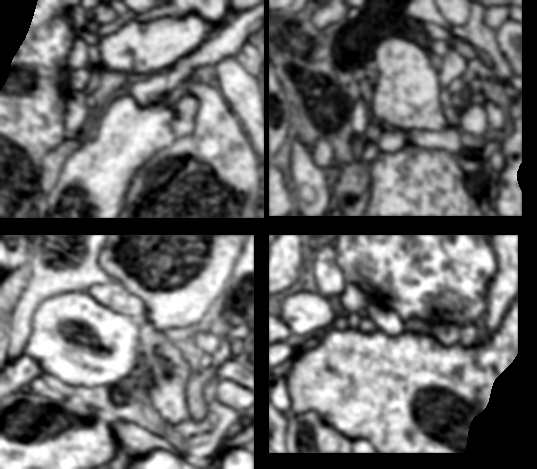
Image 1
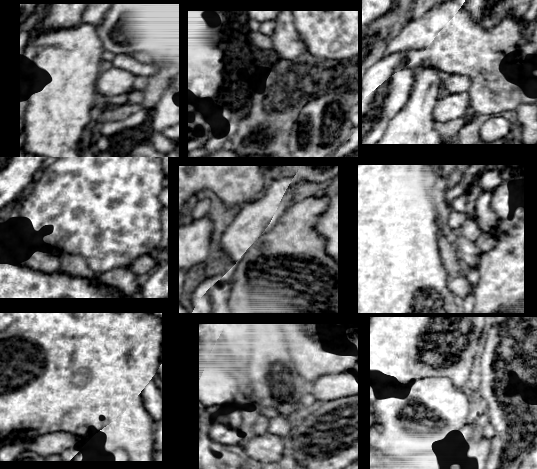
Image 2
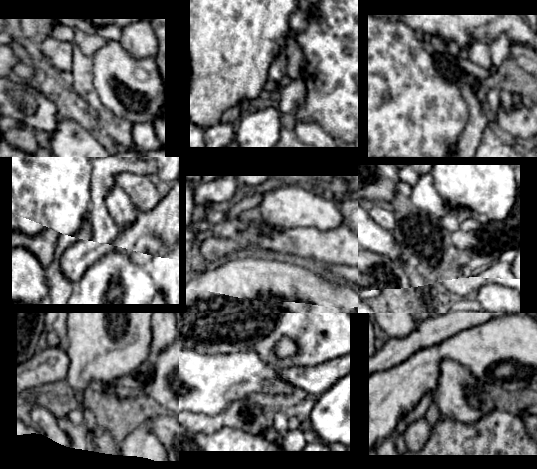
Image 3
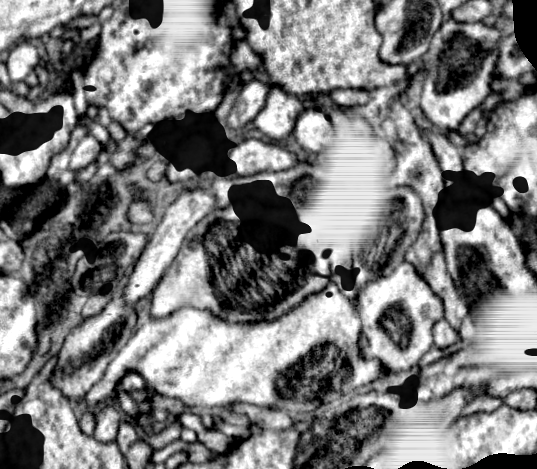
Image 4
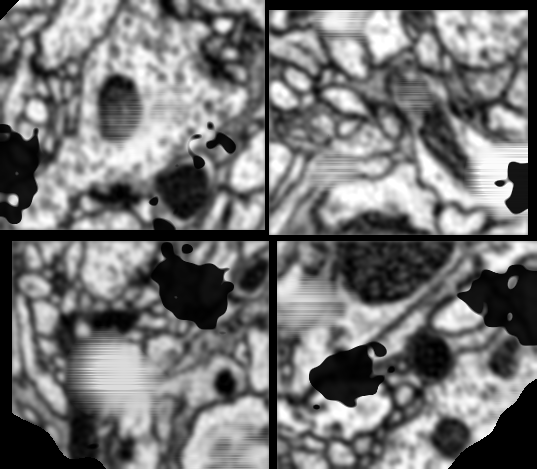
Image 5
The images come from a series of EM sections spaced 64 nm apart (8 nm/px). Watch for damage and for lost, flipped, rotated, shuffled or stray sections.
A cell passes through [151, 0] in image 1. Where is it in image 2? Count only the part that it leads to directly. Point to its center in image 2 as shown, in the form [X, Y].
[447, 110]

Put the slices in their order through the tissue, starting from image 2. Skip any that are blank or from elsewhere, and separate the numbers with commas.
2, 4, 1, 3, 5

